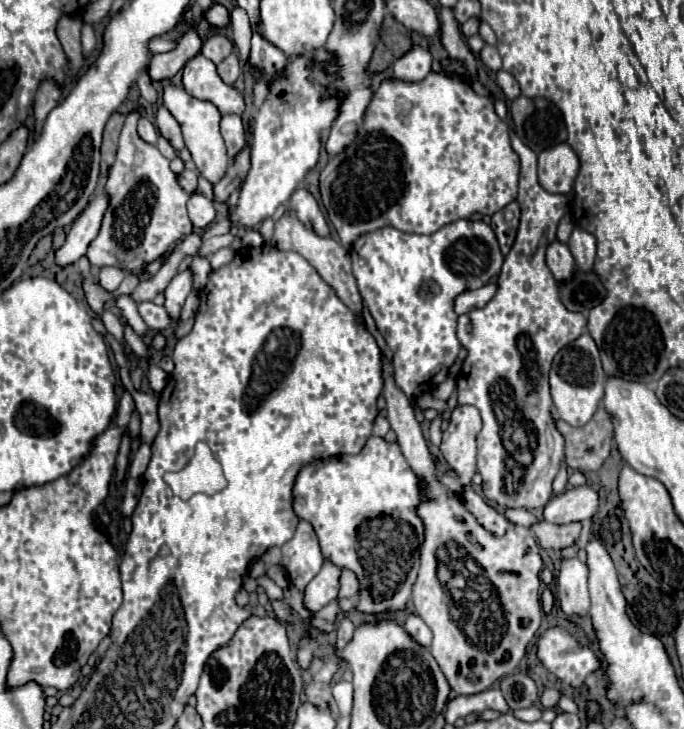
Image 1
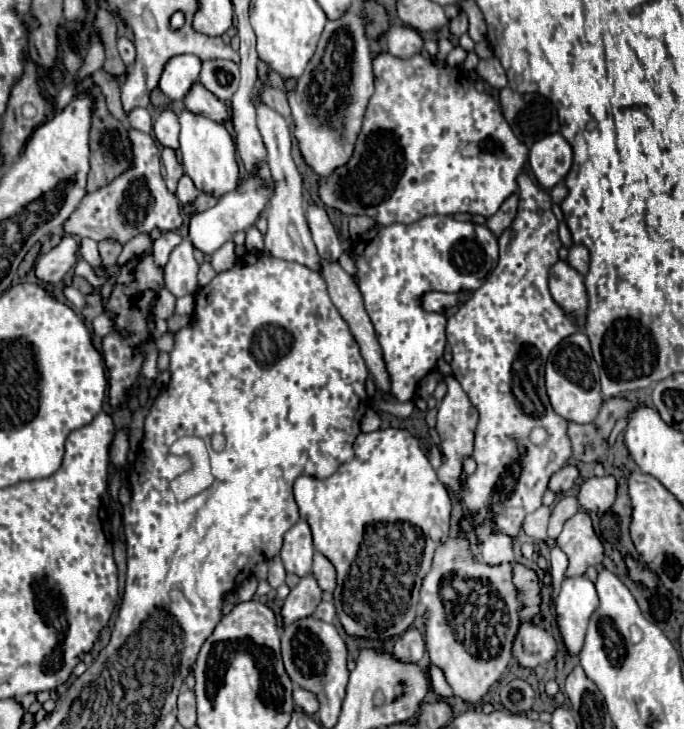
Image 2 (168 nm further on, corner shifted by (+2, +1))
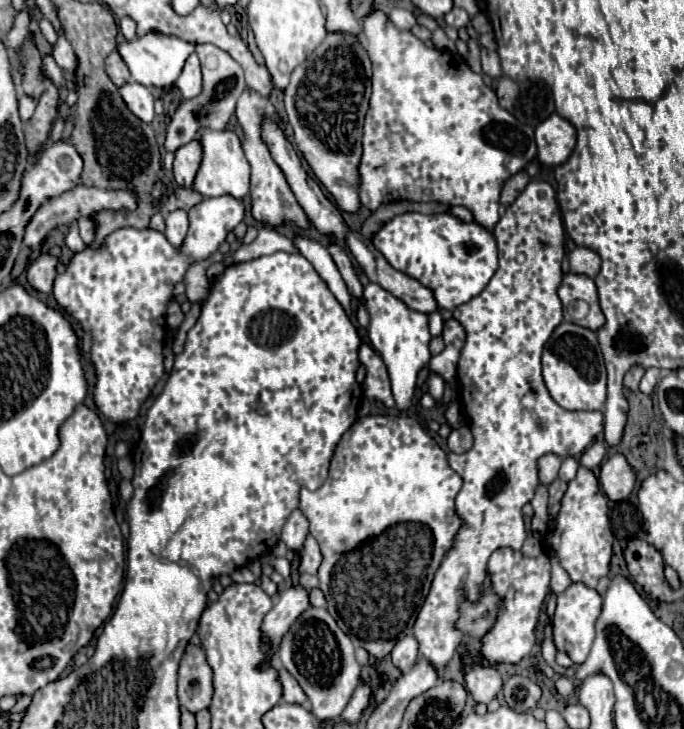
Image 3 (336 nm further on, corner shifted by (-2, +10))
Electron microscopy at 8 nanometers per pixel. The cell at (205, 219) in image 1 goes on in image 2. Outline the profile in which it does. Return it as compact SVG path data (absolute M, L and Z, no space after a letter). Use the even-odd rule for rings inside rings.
M183 175L183 177L179 179L179 183L177 183L177 191L175 191L175 195L177 195L177 199L179 199L179 203L183 203L183 205L187 205L187 203L191 203L191 201L193 201L193 199L195 199L195 197L199 195L189 175Z

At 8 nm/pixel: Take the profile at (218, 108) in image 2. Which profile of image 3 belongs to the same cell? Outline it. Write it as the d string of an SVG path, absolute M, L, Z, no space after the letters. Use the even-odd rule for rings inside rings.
M191 54L191 58L185 62L183 74L177 78L175 86L181 90L185 100L191 100L203 92L203 76L201 76L197 54Z

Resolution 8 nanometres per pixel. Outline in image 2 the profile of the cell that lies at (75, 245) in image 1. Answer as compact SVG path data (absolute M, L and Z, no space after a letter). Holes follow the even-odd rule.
M65 235L57 247L53 247L47 255L37 259L35 263L37 279L45 283L63 281L65 273L73 269L77 263L77 249L79 249L79 243L71 235Z

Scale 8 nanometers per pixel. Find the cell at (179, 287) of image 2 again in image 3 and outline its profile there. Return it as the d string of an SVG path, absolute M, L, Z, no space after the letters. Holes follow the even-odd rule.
M175 210L165 218L167 230L165 230L165 238L175 246L181 248L183 240L187 236L189 230L189 220L187 220L187 212L185 210Z

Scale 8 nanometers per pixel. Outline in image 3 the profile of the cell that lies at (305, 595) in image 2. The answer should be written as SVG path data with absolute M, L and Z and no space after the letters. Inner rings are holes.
M295 584L287 590L283 590L277 598L275 598L275 606L269 610L267 618L263 618L263 634L267 634L267 638L271 638L271 642L275 642L275 650L277 644L281 642L283 634L291 628L291 624L297 620L297 616L307 610L309 604L309 590L301 584Z

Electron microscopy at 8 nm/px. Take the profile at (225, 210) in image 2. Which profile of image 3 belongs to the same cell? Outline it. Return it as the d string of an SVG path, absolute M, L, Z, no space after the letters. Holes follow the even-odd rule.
M231 194L205 198L203 202L199 202L189 210L189 234L181 250L175 250L163 234L151 228L147 230L123 228L107 236L107 246L103 246L103 250L93 250L91 246L87 246L83 252L75 254L65 274L57 276L53 286L55 300L71 316L75 316L85 330L93 334L91 360L97 372L97 384L93 396L99 412L105 418L113 422L123 422L123 420L133 420L139 414L141 404L145 402L145 398L151 394L153 386L165 372L161 350L167 334L165 310L171 300L173 286L183 280L183 274L191 262L207 260L213 252L217 252L217 248L225 242L227 232L231 232L243 218L245 218L245 204L233 198Z

